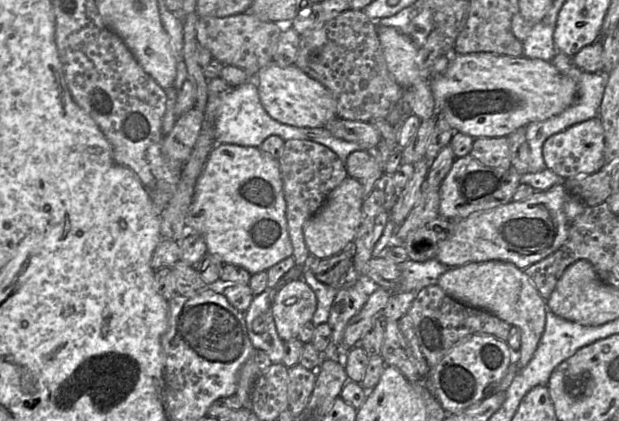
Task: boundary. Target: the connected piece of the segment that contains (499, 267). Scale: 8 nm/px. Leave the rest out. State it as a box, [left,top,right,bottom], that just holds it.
[437,261,548,370]

